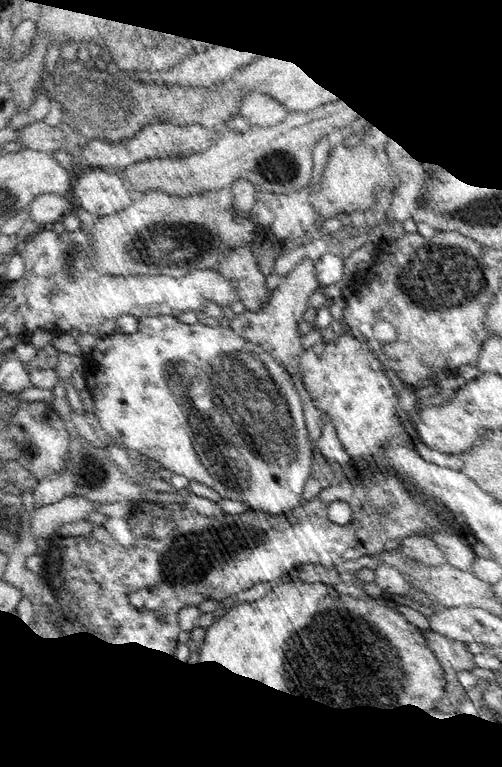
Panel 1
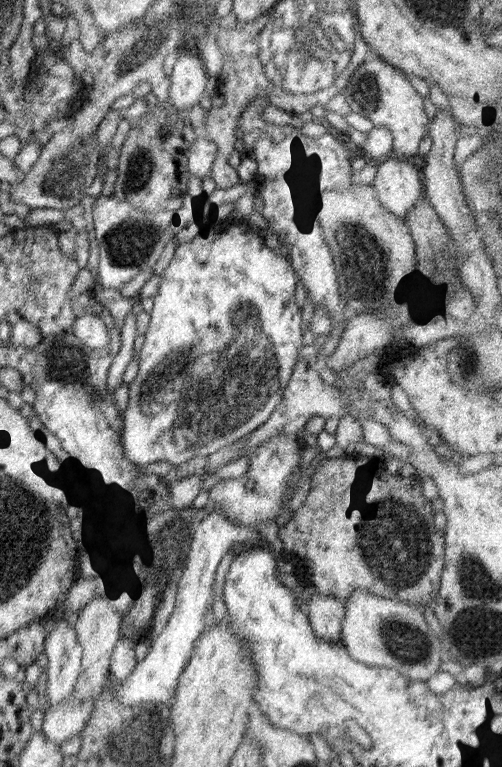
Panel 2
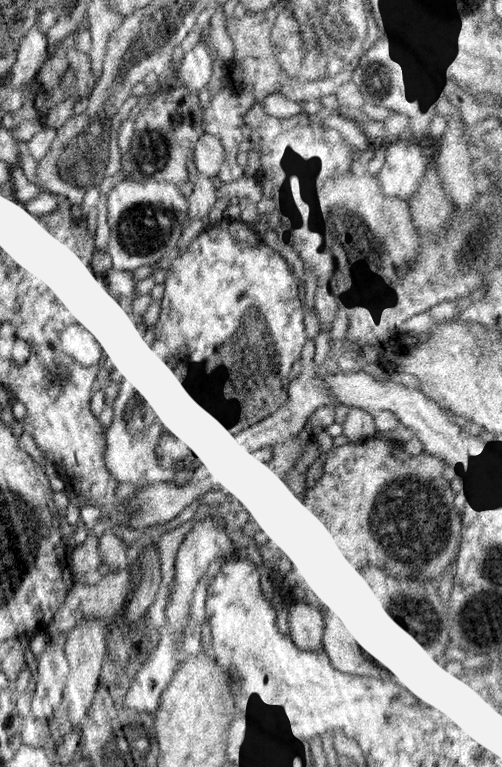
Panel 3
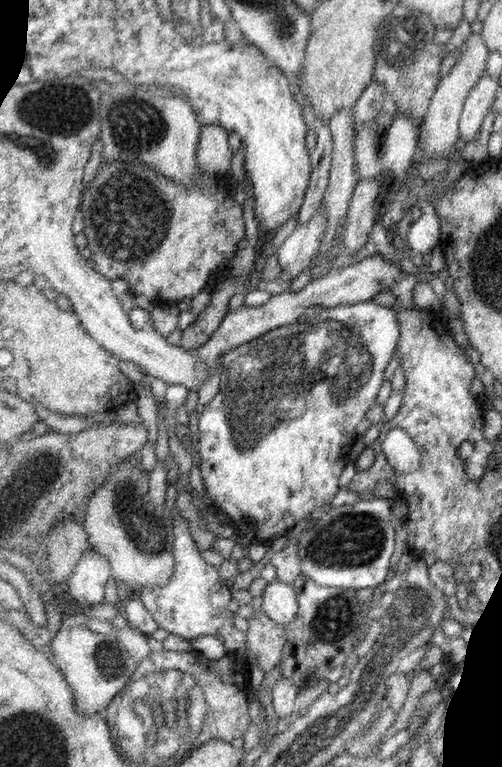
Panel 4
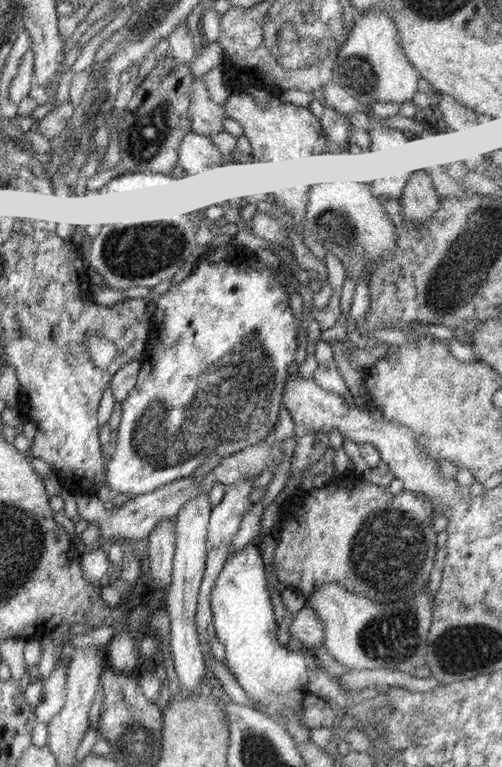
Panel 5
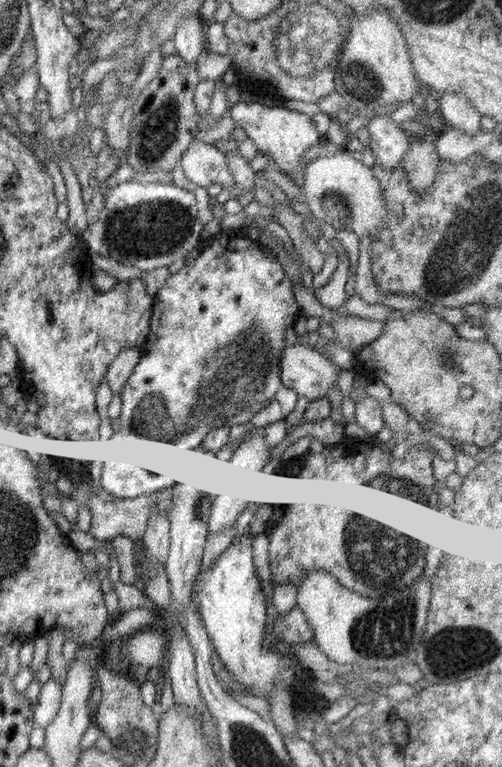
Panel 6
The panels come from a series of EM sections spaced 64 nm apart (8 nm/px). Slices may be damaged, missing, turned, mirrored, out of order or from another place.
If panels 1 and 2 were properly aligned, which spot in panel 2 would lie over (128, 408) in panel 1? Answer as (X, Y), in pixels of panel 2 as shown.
(199, 269)

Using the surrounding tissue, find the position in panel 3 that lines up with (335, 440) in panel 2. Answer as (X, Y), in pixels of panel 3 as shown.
(346, 428)

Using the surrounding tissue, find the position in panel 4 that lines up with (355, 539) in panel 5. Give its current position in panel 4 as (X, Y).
(164, 239)

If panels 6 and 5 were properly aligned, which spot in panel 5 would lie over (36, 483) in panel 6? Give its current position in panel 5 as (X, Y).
(40, 499)

